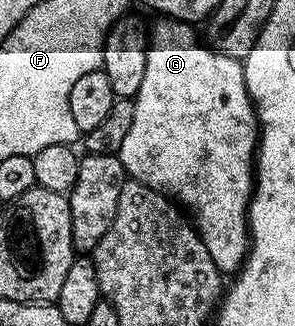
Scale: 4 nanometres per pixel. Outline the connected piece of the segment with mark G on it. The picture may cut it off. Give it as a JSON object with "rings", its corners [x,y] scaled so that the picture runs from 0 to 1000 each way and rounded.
{"rings":[[[553,52],[536,64],[549,67],[529,71],[505,95],[502,196],[488,209],[488,248],[475,258],[475,282],[454,298],[461,356],[447,356],[447,393],[434,402],[420,442],[407,442],[393,479],[414,494],[417,515],[451,555],[481,558],[502,577],[539,583],[607,635],[634,632],[661,656],[661,669],[651,669],[654,690],[681,718],[692,761],[705,761],[732,822],[753,831],[756,844],[790,847],[817,828],[847,773],[847,613],[861,589],[868,463],[881,420],[881,377],[861,334],[861,313],[847,304],[847,285],[834,267],[834,206],[810,181],[753,166],[742,153],[702,138],[678,113],[675,95],[671,104],[658,95],[661,83],[647,71],[569,52]]]}

